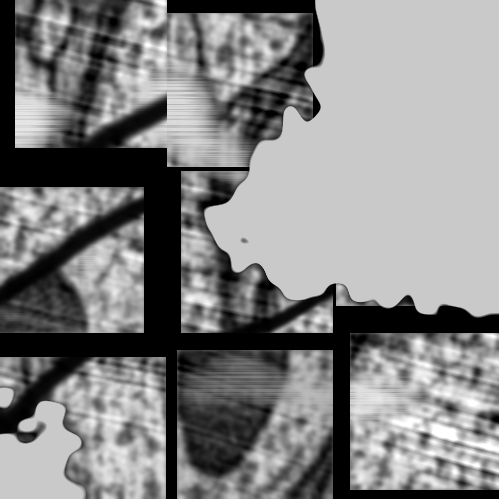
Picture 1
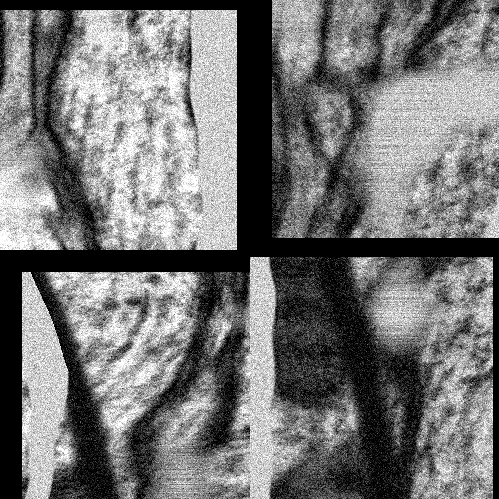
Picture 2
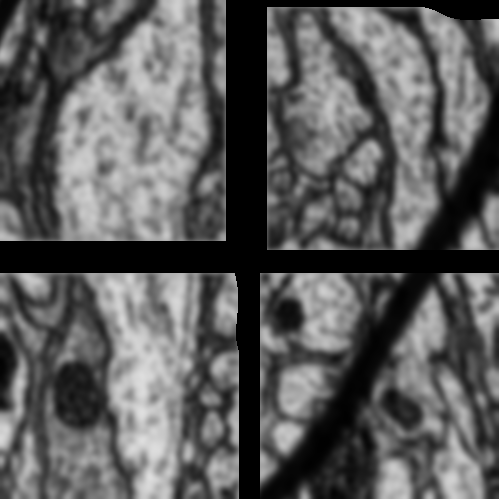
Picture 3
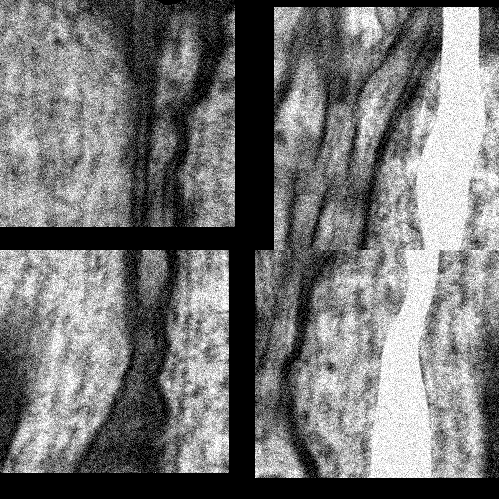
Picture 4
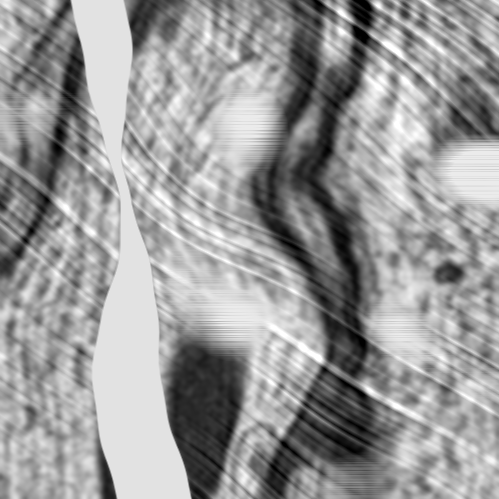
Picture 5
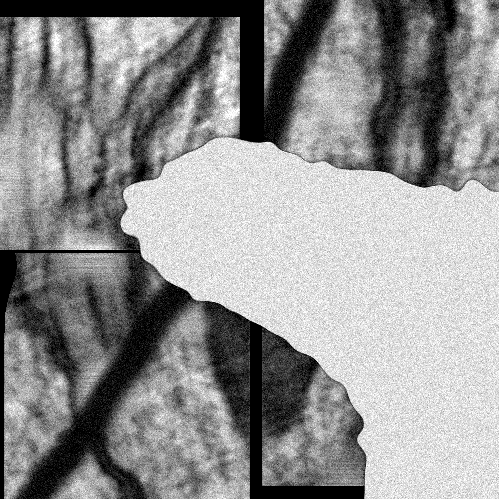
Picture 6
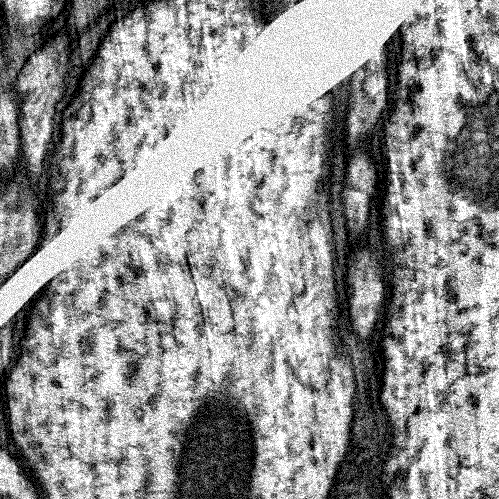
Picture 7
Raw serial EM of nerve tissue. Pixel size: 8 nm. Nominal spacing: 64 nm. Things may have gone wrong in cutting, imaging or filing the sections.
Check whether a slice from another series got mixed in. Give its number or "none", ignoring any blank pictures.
3

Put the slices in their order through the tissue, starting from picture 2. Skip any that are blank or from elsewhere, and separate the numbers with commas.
2, 1, 6, 5, 4, 7

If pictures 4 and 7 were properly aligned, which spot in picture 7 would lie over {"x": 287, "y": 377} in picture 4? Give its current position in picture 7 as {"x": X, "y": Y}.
{"x": 3, "y": 388}

